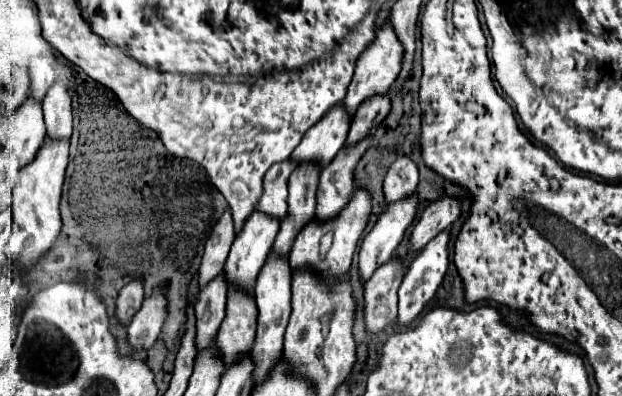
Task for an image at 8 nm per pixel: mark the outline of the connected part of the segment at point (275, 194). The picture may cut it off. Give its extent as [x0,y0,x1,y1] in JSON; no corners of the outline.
[257,157,293,217]

